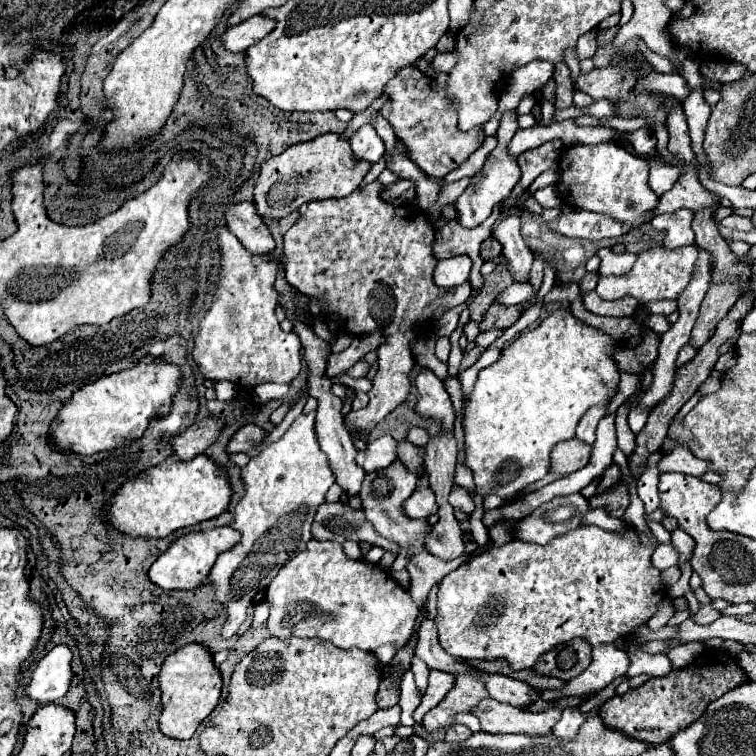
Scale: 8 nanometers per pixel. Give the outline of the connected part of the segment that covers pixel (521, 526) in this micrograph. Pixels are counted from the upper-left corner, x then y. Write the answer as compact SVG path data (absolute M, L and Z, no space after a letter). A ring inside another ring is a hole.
M579 493L555 497L539 505L531 515L517 523L517 539L525 543L545 545L553 537L581 525L581 517L589 511L589 503Z

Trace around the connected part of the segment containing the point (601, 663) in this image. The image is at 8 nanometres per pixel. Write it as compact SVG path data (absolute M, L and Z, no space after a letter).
M599 645L593 649L591 665L581 675L577 675L575 679L569 679L563 685L563 689L545 689L539 695L543 701L555 703L563 697L597 693L603 687L607 687L613 679L625 675L627 667L629 667L627 651L621 651L615 645Z

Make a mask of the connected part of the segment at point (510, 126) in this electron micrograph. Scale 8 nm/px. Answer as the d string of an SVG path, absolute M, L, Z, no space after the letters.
M513 111L513 113L503 113L503 115L501 115L501 123L499 123L499 129L497 129L497 133L495 133L495 137L497 137L497 147L487 155L485 165L481 167L479 173L475 173L475 175L471 177L469 187L463 191L463 195L461 195L461 197L457 199L457 203L455 203L457 221L459 221L459 225L465 227L465 229L473 229L473 227L481 225L481 223L491 215L493 207L495 207L497 203L501 203L505 197L509 197L511 189L515 187L515 183L517 183L519 177L521 177L519 165L517 165L517 157L513 157L513 155L509 153L509 141L513 139L515 131L519 129L517 117L519 117L517 111Z

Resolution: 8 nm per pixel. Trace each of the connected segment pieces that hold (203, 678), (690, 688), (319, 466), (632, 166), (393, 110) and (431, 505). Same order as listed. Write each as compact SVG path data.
M185 645L165 659L157 679L161 691L161 733L173 739L191 739L199 723L215 709L219 701L221 673L213 665L213 655L203 645Z
M707 649L689 667L673 669L665 677L653 677L645 685L629 689L625 695L611 697L605 701L605 705L599 707L597 715L609 729L621 729L621 733L635 741L649 741L651 745L659 745L697 721L709 703L747 681L749 679L745 671L737 667L733 657L717 649Z
M301 413L277 443L265 447L241 471L245 493L235 505L233 521L229 523L231 529L241 533L241 539L233 549L217 557L209 573L209 585L215 589L215 599L227 613L223 629L219 631L223 639L237 633L253 599L267 589L279 569L307 549L311 523L317 511L315 507L325 503L325 493L335 483L327 457L323 457L317 445L313 421L315 413Z
M617 141L599 145L571 145L563 149L559 169L561 171L555 187L565 205L603 213L633 227L647 223L653 207L659 201L659 197L647 185L649 165L645 163L645 159L637 157L633 151Z
M423 57L399 69L397 75L387 81L383 95L387 95L389 101L379 109L379 113L391 123L397 139L405 143L409 159L415 161L429 177L445 177L483 143L481 127L473 131L461 131L457 127L457 107L453 103L457 101L447 97L447 75L433 69L433 65Z
M417 487L415 493L401 505L403 513L411 519L427 519L429 515L437 513L437 503L435 497L431 493L431 489L427 487Z

